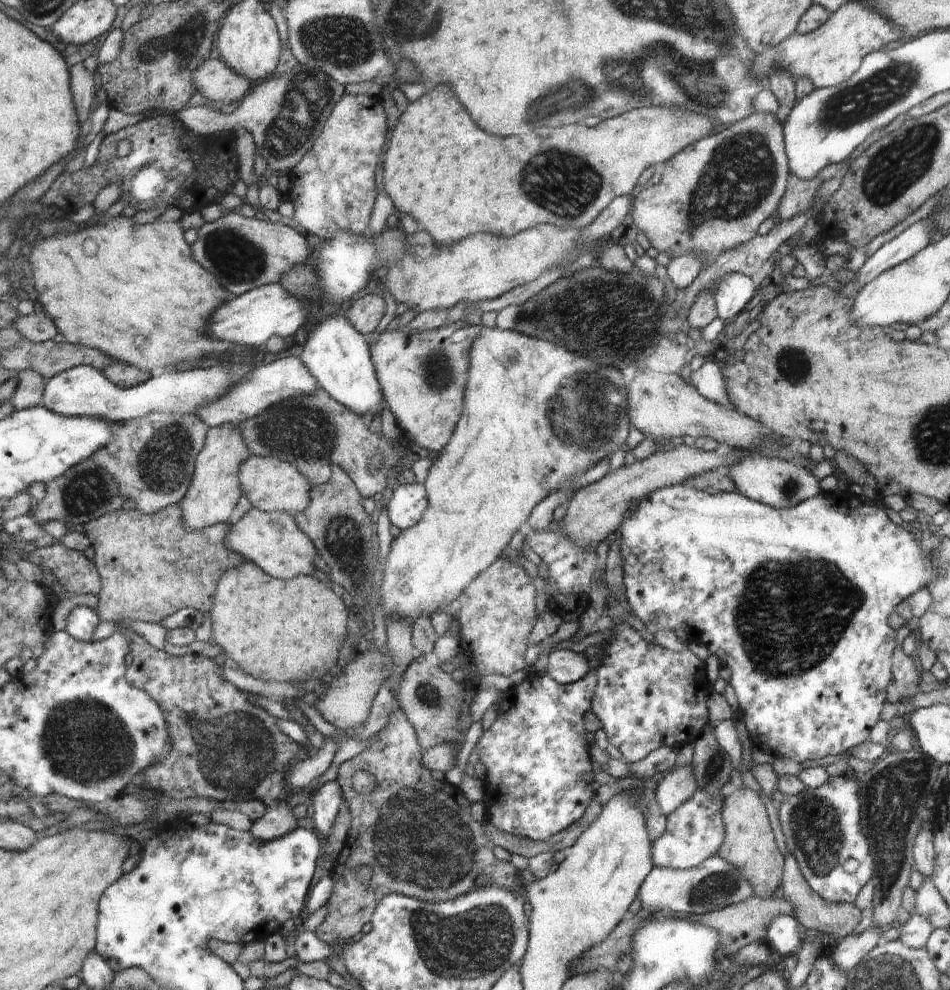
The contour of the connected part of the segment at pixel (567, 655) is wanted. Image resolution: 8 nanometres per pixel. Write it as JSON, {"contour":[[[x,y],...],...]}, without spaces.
{"contour":[[[556,648],[550,653],[548,660],[547,674],[555,682],[562,685],[581,681],[590,672],[584,654],[579,654],[572,650]]]}

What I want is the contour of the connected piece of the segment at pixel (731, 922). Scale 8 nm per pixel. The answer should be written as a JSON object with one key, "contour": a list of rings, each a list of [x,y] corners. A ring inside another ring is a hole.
{"contour":[[[752,895],[742,902],[737,904],[726,906],[718,911],[706,912],[702,915],[686,915],[679,914],[678,918],[684,918],[684,920],[692,920],[692,922],[700,922],[700,924],[706,924],[710,928],[714,928],[720,936],[720,942],[722,942],[722,951],[727,955],[733,957],[738,953],[746,944],[752,942],[764,941],[766,934],[766,928],[770,924],[770,920],[774,916],[780,916],[780,914],[786,914],[796,916],[796,910],[792,908],[792,904],[786,902],[786,898],[759,898],[757,895]]]}

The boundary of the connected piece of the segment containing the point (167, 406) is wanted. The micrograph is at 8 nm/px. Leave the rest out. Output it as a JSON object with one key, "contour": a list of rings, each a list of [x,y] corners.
{"contour":[[[215,364],[183,371],[159,371],[146,382],[131,388],[119,388],[112,384],[101,370],[89,365],[79,365],[46,380],[42,405],[50,411],[66,417],[106,418],[123,422],[139,418],[150,412],[170,414],[194,414],[194,410],[210,406],[226,397],[242,378],[246,378],[255,364]]]}

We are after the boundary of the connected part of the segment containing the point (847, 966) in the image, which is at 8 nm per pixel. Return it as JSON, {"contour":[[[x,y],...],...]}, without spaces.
{"contour":[[[874,928],[858,935],[850,934],[839,940],[838,946],[830,952],[829,957],[833,958],[840,970],[845,972],[851,970],[862,961],[862,958],[868,956],[868,952],[873,950],[879,941],[883,940],[883,932],[880,928]]]}

